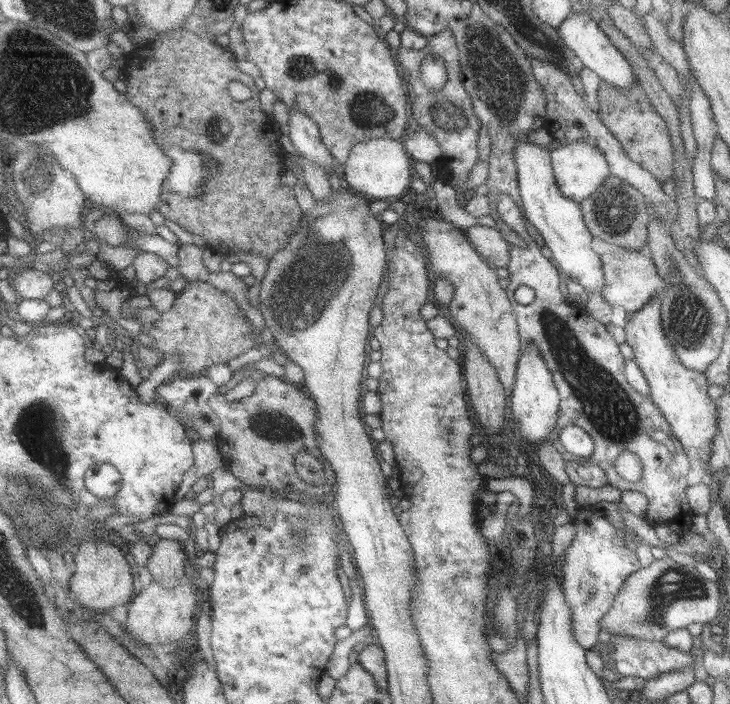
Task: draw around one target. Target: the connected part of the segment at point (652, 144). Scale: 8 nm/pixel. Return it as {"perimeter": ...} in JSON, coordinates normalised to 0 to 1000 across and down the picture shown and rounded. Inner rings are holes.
{"perimeter":[[[871,111],[863,124],[842,124],[822,115],[819,119],[818,162],[829,182],[851,206],[853,217],[862,227],[871,230],[881,241],[893,247],[904,261],[910,261],[914,253],[922,253],[923,216],[919,213],[918,188],[907,165],[893,153],[890,142],[881,131]]]}

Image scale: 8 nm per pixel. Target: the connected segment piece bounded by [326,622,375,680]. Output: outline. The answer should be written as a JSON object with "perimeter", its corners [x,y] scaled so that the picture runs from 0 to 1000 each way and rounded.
{"perimeter":[[[503,886],[500,892],[495,892],[485,898],[478,906],[467,909],[460,915],[460,922],[452,935],[452,940],[448,945],[447,956],[452,957],[456,963],[467,966],[475,960],[479,953],[481,935],[478,929],[484,926],[488,915],[492,915],[497,908],[503,906],[508,899],[514,898],[508,886]]]}

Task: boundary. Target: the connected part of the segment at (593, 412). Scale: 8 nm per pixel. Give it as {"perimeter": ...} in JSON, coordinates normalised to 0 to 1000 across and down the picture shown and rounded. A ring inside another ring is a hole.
{"perimeter":[[[719,322],[716,338],[721,341],[716,352],[700,347],[701,365],[695,381],[699,403],[693,411],[710,449],[716,496],[727,490],[741,496],[741,504],[755,526],[759,548],[764,554],[764,597],[753,619],[755,631],[771,642],[766,615],[777,605],[793,605],[814,628],[807,653],[823,663],[833,688],[845,696],[856,692],[881,702],[888,713],[884,736],[888,744],[895,750],[912,747],[925,759],[936,761],[944,754],[951,733],[938,705],[942,690],[940,676],[944,670],[940,642],[925,621],[921,621],[918,632],[911,632],[886,619],[889,609],[907,611],[921,619],[919,608],[888,561],[870,557],[858,543],[853,533],[856,511],[848,500],[847,489],[829,467],[829,460],[807,449],[799,435],[774,429],[763,406],[766,401],[755,401],[755,384],[763,389],[763,398],[767,396],[763,379],[755,375],[753,366],[744,364],[741,351]],[[711,406],[725,406],[732,412],[733,425],[727,430],[716,433],[705,426],[705,412]],[[853,641],[866,642],[878,655],[881,672],[873,686],[856,688],[842,670],[842,652]]]}

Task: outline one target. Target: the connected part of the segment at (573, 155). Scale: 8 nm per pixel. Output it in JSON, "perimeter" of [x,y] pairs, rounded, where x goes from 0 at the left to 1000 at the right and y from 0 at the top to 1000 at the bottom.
{"perimeter":[[[782,203],[755,210],[759,257],[777,284],[795,288],[815,273],[836,249],[836,237],[821,212]]]}

